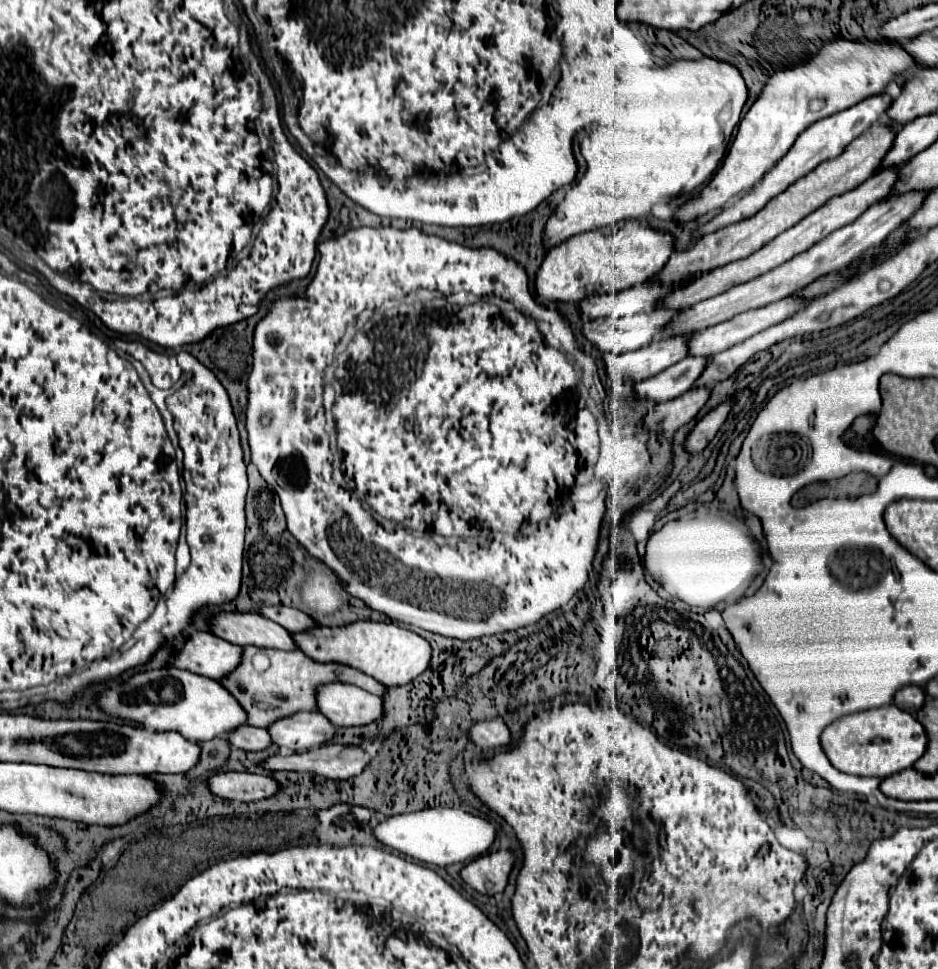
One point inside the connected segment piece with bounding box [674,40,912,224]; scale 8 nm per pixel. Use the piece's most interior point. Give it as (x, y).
(843, 73)

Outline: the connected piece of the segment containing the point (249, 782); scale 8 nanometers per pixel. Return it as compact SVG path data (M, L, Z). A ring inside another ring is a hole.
M220 772L208 778L206 788L228 802L256 802L274 796L280 784L264 774Z

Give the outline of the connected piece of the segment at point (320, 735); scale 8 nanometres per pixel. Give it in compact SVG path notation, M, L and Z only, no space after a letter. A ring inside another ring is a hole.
M296 712L266 726L272 744L286 752L306 752L318 748L334 736L334 724L320 712Z

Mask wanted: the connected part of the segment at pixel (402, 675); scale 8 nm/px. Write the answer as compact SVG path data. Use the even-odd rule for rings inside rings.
M360 620L338 628L316 626L306 632L294 634L294 644L300 652L304 652L312 660L352 666L376 678L384 686L408 684L410 680L414 680L414 676L420 676L430 666L430 644L418 634L400 628L392 622Z

